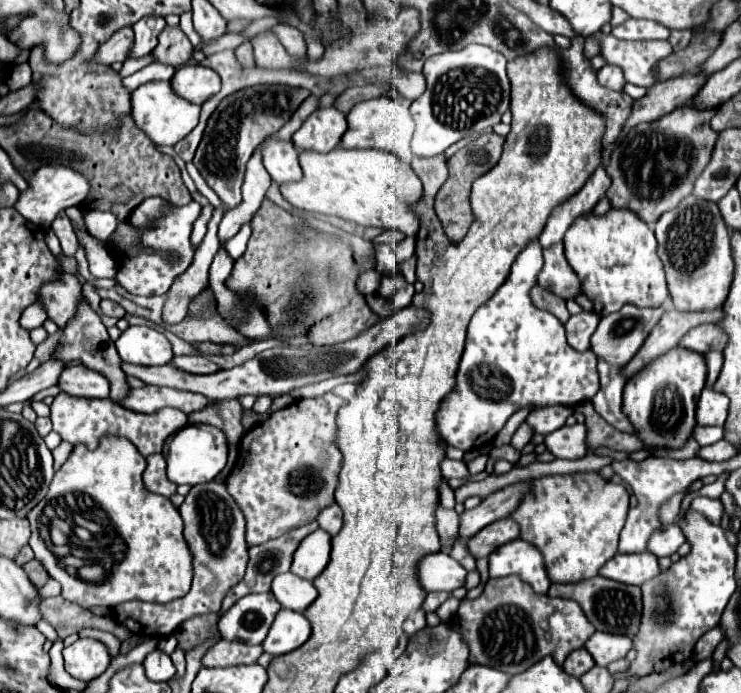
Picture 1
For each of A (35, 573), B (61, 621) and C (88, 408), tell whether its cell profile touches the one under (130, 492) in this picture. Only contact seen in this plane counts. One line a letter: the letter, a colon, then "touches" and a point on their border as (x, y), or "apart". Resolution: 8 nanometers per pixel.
A: touches (43, 566)
B: touches (80, 606)
C: touches (113, 435)

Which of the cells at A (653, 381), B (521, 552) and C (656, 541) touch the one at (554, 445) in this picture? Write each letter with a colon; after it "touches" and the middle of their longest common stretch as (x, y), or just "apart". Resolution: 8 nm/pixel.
A: apart
B: apart
C: apart

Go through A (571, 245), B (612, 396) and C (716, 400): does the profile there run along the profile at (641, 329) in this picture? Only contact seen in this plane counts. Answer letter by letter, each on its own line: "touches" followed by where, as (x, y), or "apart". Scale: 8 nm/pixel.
A: touches (632, 305)
B: touches (608, 362)
C: apart

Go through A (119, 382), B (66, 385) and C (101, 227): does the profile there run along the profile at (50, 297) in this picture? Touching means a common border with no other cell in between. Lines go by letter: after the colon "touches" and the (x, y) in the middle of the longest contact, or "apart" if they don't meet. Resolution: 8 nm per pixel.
A: touches (74, 313)
B: apart
C: apart

